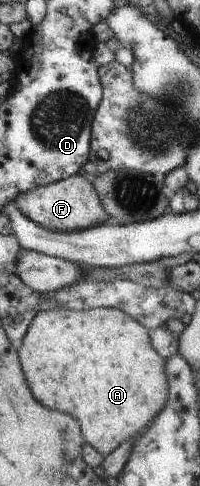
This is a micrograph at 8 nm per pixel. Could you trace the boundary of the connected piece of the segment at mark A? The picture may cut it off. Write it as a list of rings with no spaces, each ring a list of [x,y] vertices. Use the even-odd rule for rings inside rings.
[[[113,308],[43,310],[30,321],[17,351],[17,359],[36,401],[43,407],[74,417],[81,427],[84,443],[104,457],[122,441],[136,437],[165,405],[165,359],[152,348],[148,333],[134,319]]]

